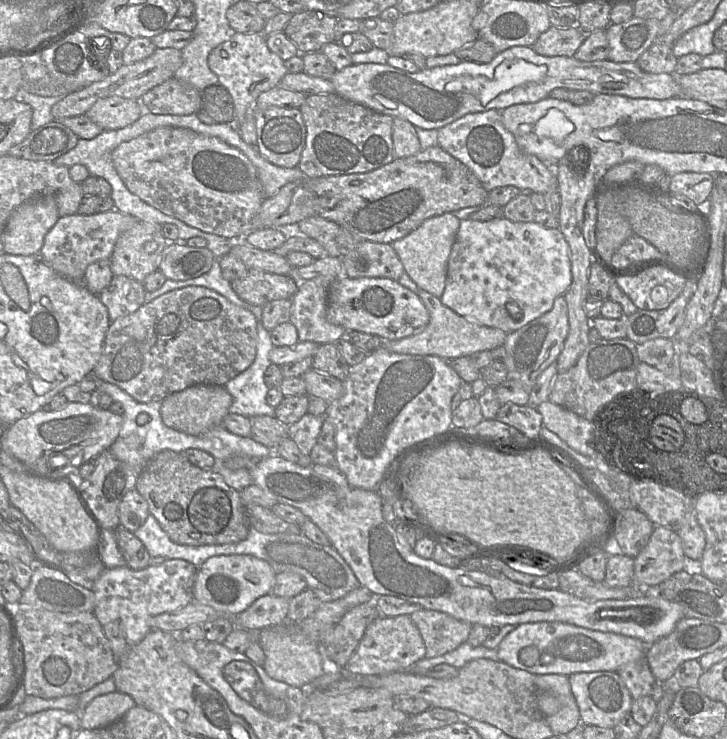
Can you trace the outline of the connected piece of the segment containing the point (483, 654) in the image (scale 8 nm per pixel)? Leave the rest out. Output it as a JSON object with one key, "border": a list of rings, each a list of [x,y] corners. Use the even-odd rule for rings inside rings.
{"border":[[[465,642],[453,651],[442,656],[424,658],[417,661],[416,668],[432,668],[440,664],[448,664],[460,669],[470,661],[480,658],[499,661],[497,649],[489,649],[484,646],[474,647],[468,642]]]}

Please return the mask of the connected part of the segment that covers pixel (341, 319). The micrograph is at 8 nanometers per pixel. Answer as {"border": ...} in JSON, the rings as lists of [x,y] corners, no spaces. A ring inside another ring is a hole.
{"border":[[[389,278],[334,279],[328,292],[327,319],[347,331],[360,331],[385,340],[397,340],[421,332],[429,322],[429,312],[419,296]]]}

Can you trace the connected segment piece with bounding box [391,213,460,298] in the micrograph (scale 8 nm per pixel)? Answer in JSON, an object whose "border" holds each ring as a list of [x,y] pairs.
{"border":[[[444,213],[426,219],[417,229],[391,245],[401,260],[404,272],[417,286],[440,298],[444,292],[448,260],[460,226],[453,213]]]}

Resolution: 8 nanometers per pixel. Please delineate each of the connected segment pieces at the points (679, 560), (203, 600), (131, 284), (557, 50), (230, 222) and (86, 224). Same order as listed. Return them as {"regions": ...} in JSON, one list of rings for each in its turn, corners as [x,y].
{"regions":[[[[655,526],[648,542],[634,558],[634,583],[644,589],[656,589],[688,565],[691,564],[674,527]]],[[[219,555],[208,558],[196,574],[193,597],[201,604],[235,617],[256,599],[272,592],[276,573],[265,560],[252,555]]],[[[113,275],[110,284],[100,292],[98,297],[107,308],[110,322],[112,322],[137,311],[145,303],[145,293],[142,283],[124,275]]],[[[551,26],[531,47],[542,56],[572,57],[584,42],[586,35],[578,26]]],[[[158,127],[118,145],[111,152],[113,165],[128,190],[147,204],[188,226],[230,240],[241,240],[264,201],[257,169],[239,149],[221,139],[188,128]]],[[[115,209],[98,214],[72,214],[60,217],[45,235],[39,257],[61,276],[84,285],[87,267],[100,260],[109,260],[119,236],[138,221],[132,215]]]]}

